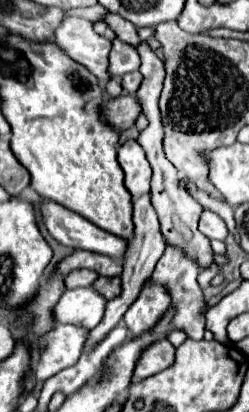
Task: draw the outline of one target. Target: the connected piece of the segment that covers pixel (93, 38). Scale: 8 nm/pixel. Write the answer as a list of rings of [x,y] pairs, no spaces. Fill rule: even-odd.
[[[66,16],[62,26],[56,30],[56,44],[66,52],[66,56],[86,66],[98,80],[110,80],[110,42],[92,30],[92,22],[78,16]]]

